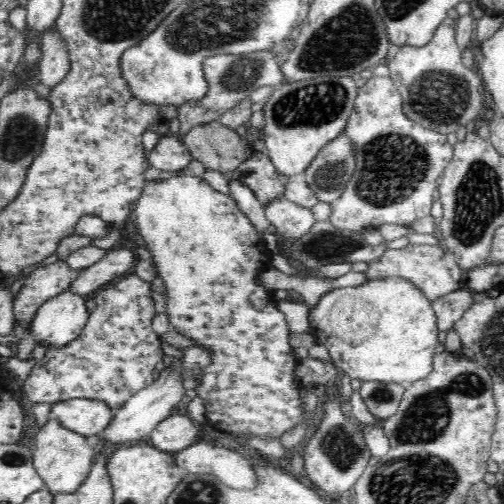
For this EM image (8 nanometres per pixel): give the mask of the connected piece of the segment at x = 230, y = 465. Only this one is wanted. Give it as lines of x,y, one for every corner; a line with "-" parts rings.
199,440
173,455
177,466
186,473
214,474
225,485
239,489
253,487
257,481
250,459
222,446
213,446

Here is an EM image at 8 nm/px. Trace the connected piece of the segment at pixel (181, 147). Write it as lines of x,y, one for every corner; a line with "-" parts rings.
170,132
158,138
156,146
147,157
149,166
173,174
184,171
192,159
191,152
181,141
181,137
173,136

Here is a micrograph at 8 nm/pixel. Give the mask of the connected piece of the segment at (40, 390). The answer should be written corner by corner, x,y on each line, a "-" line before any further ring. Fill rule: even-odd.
135,274
129,275
118,282
112,282
106,288
96,289
91,298
96,302
96,308
89,312
80,334
65,345
52,346
52,343
48,343
39,351
30,375
22,382
23,396
32,404
53,405
71,398
89,398
102,400
111,409
117,410
137,390
154,380
156,364
165,355
160,345
160,337
151,327
156,316
151,283

